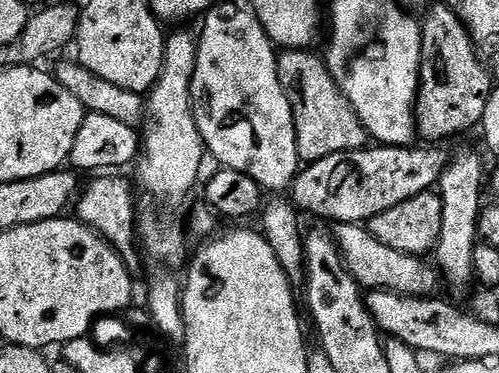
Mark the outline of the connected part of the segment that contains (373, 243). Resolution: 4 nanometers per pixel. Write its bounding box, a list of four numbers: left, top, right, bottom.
[332,224,440,296]

